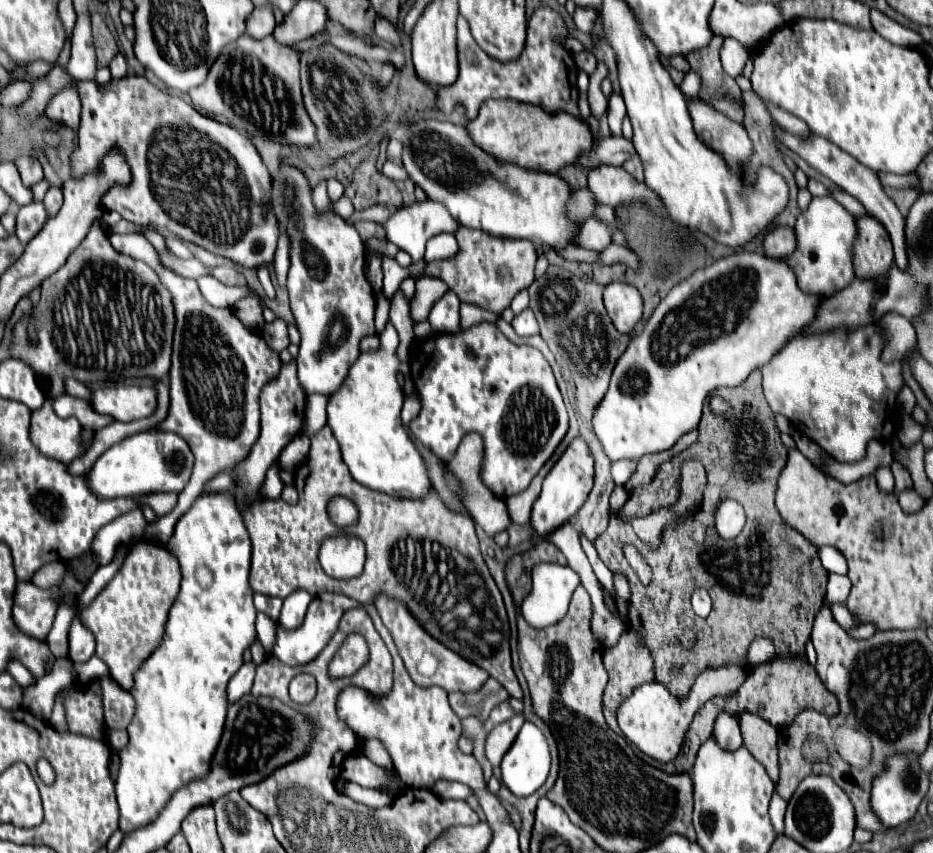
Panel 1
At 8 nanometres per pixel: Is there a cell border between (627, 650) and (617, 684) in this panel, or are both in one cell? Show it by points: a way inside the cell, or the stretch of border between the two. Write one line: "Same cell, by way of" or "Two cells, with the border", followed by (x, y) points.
Same cell, by way of (620, 684)

